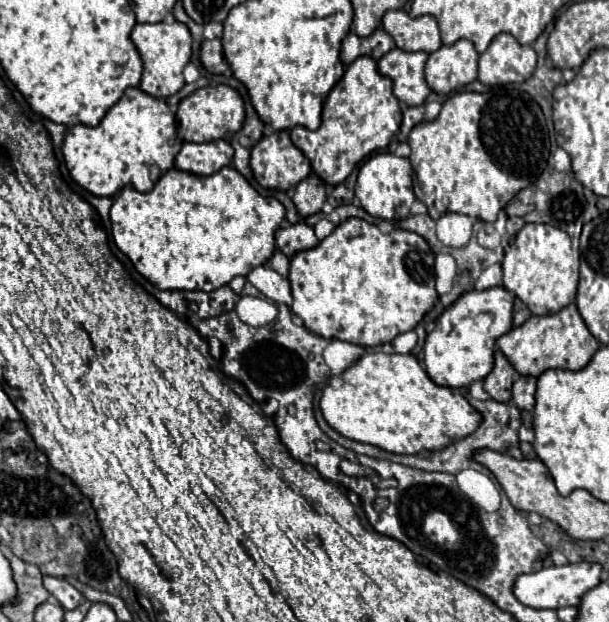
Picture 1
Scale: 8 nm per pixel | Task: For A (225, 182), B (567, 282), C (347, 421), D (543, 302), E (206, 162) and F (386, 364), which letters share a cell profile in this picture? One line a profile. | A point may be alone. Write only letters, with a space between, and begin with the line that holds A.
A
B D
C F
E

